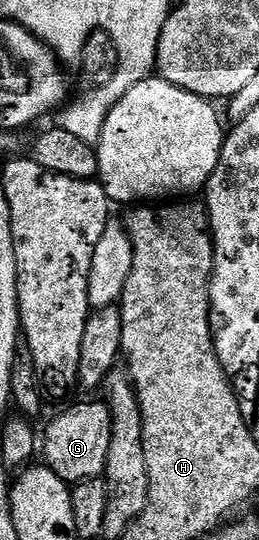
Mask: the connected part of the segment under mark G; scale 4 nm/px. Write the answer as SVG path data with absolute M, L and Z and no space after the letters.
M104 401L81 402L78 406L69 406L58 418L53 418L43 430L43 454L45 450L44 465L49 466L65 482L76 484L86 482L92 478L101 478L107 464L107 448L111 448L111 412Z

